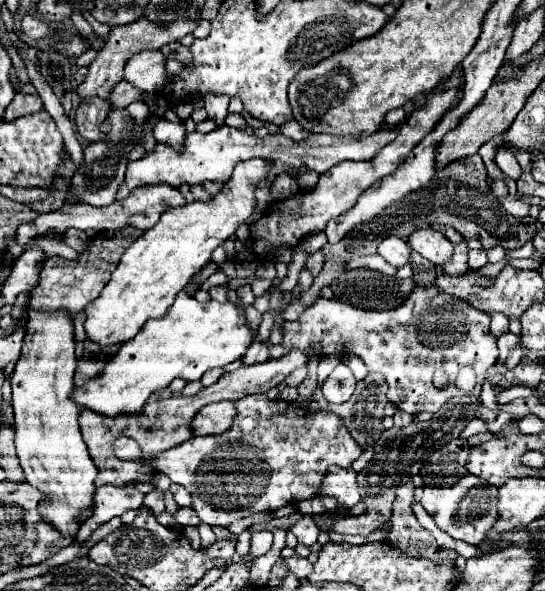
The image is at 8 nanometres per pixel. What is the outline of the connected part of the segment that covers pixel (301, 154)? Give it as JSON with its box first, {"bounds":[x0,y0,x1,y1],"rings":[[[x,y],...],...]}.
{"bounds":[117,126,397,208],"rings":[[[221,126],[209,134],[199,134],[199,132],[191,132],[185,136],[185,146],[183,150],[177,154],[171,146],[165,144],[157,144],[153,152],[147,152],[143,158],[133,160],[125,172],[125,180],[117,190],[117,196],[127,196],[131,190],[135,190],[137,186],[143,186],[145,182],[163,182],[169,184],[173,188],[179,188],[181,184],[203,184],[207,180],[213,182],[227,182],[231,178],[231,172],[235,168],[235,164],[251,160],[251,158],[261,158],[271,162],[271,172],[267,176],[267,182],[259,184],[257,190],[257,205],[266,208],[269,199],[270,187],[273,180],[279,174],[301,174],[301,166],[305,166],[307,170],[313,170],[317,174],[327,172],[331,166],[343,162],[343,160],[371,160],[383,146],[387,146],[389,142],[393,142],[393,138],[397,136],[395,130],[387,130],[381,128],[379,132],[371,134],[371,136],[363,136],[363,138],[355,138],[355,136],[331,136],[331,134],[311,134],[307,140],[301,142],[293,142],[293,140],[285,140],[285,136],[277,136],[277,134],[269,134],[265,138],[257,138],[255,134],[245,134],[239,132],[235,128],[227,128]]]}

